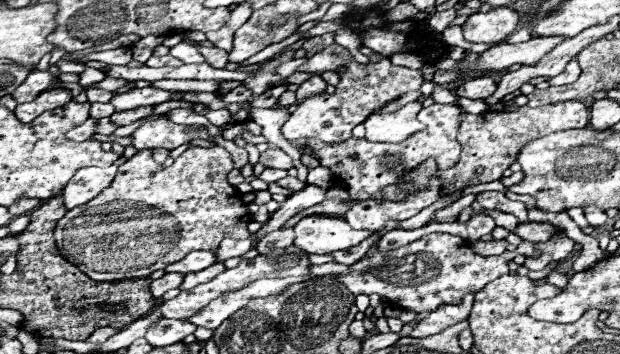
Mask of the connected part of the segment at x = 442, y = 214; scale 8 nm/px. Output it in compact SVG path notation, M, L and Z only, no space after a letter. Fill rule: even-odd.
M474 195L460 197L460 199L458 199L458 201L454 201L452 205L444 207L444 209L438 209L438 211L432 215L432 219L430 219L430 221L448 221L448 223L454 223L454 221L458 221L460 211L462 211L464 207L468 207L474 199L476 199Z

